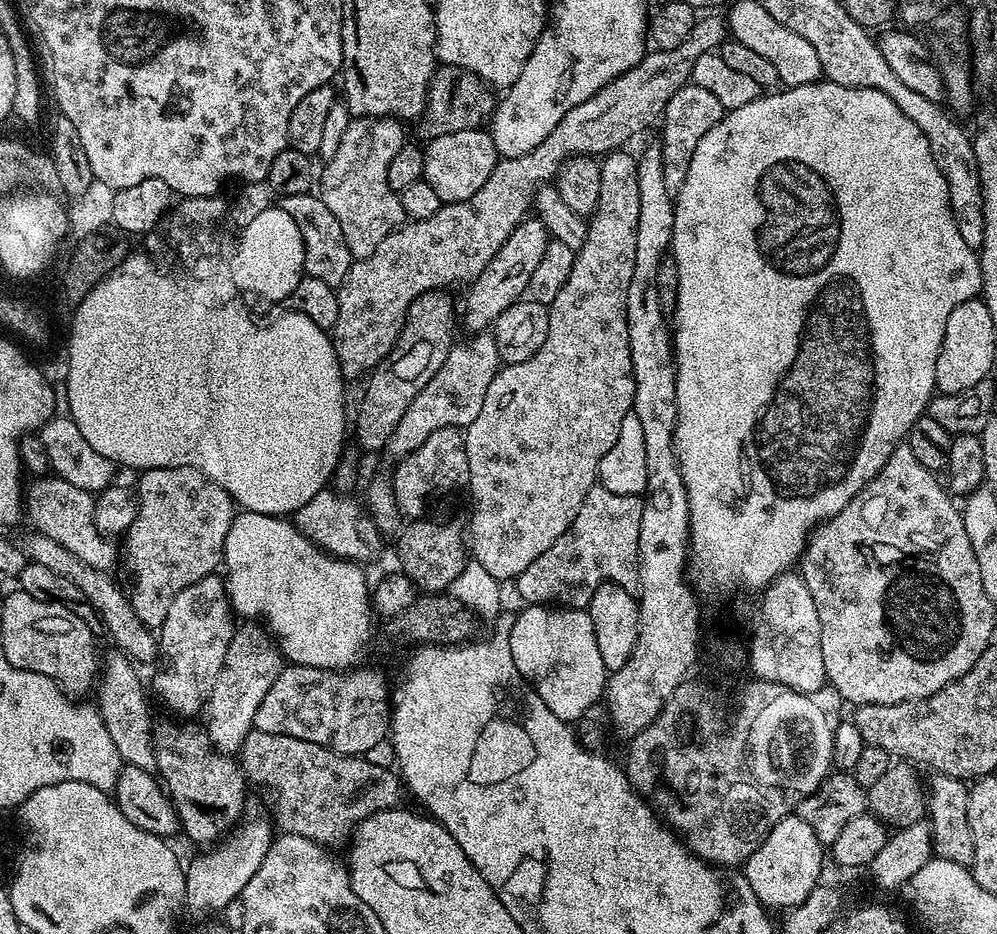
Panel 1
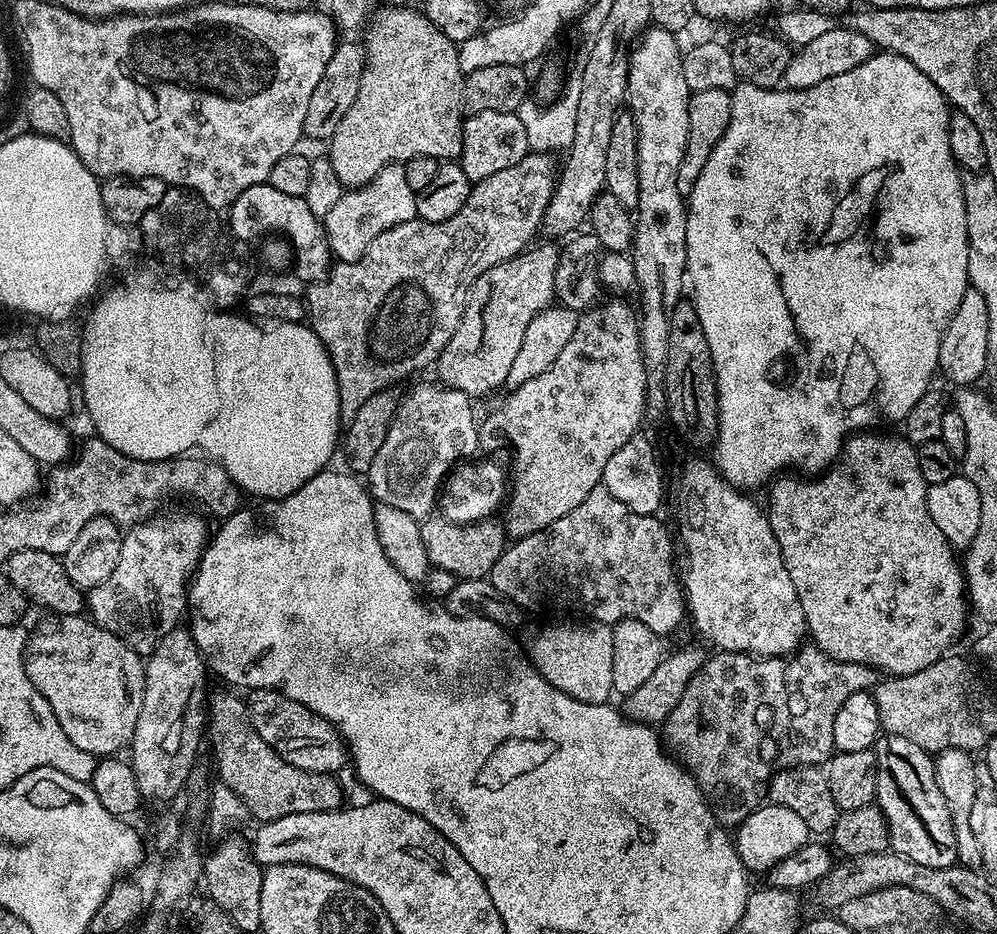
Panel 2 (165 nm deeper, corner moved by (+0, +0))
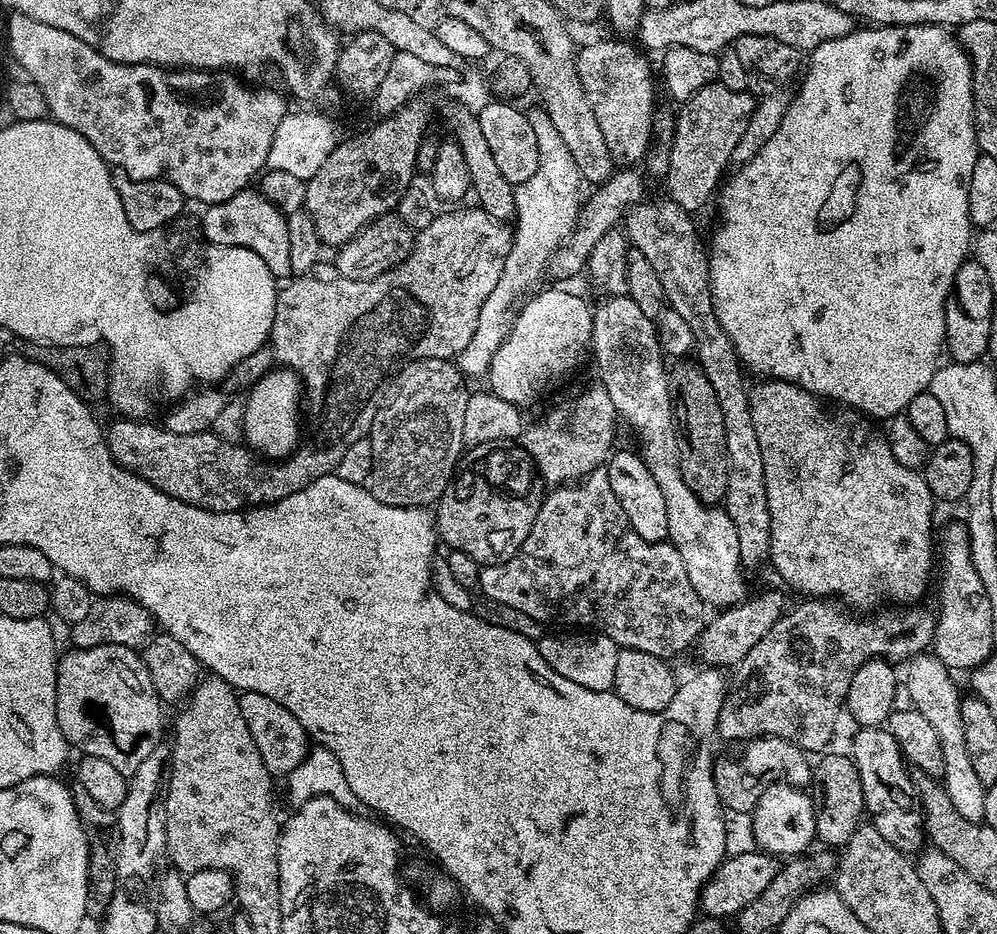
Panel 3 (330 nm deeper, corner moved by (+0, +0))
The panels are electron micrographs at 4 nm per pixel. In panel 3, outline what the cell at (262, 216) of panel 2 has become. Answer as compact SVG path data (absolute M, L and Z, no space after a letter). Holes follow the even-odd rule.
M245 190L226 198L226 202L209 204L203 209L202 229L205 239L218 246L245 247L258 254L276 278L293 275L290 266L290 230L288 217L258 190Z

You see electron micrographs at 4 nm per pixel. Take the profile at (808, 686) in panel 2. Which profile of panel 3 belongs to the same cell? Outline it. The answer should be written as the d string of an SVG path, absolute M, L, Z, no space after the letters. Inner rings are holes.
M808 598L803 602L805 604L798 605L796 609L785 611L784 616L770 626L762 642L757 642L731 673L716 726L721 741L747 742L759 736L777 736L794 742L805 753L823 753L836 732L840 712L842 716L845 711L850 682L854 682L854 674L865 662L879 659L907 662L931 649L936 629L936 612L933 609L908 606L903 611L880 610L863 616L849 614L839 603L828 598Z

